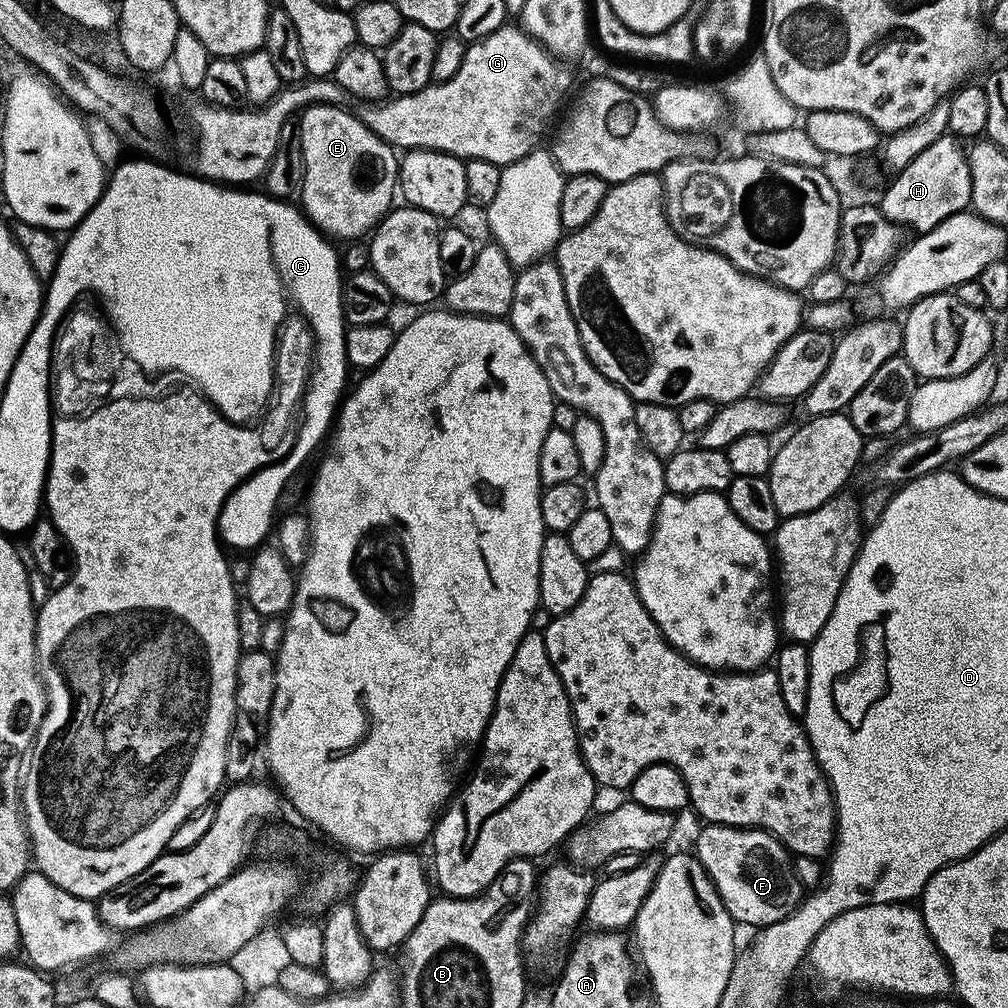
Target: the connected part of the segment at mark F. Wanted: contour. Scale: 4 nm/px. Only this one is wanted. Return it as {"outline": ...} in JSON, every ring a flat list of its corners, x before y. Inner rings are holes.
{"outline":[[705,823,703,827,696,836,696,861,712,879,737,925,753,924,756,930,767,928,797,908,802,899,800,880,788,861,788,849,775,836,760,828,734,828,730,824]]}

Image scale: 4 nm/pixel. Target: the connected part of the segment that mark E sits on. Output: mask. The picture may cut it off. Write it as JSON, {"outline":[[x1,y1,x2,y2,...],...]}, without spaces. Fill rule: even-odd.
{"outline":[[312,104,298,116,300,141,304,155,304,180,298,193,304,215,313,229,319,230,333,241,352,242,363,232,369,233,388,215,393,207,393,196,398,186,398,156,392,145,378,138,361,122,359,115,348,113,349,109,334,104]]}

